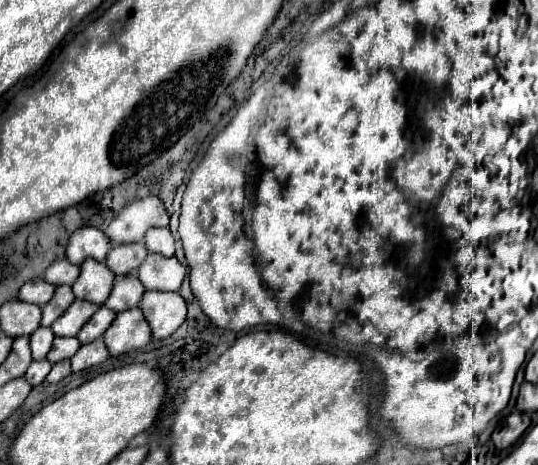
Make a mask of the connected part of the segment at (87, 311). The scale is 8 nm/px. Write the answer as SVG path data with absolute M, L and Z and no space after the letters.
M76 299L76 301L52 323L54 335L74 337L74 335L82 329L82 325L84 325L98 309L100 309L100 305L96 305L96 303Z

